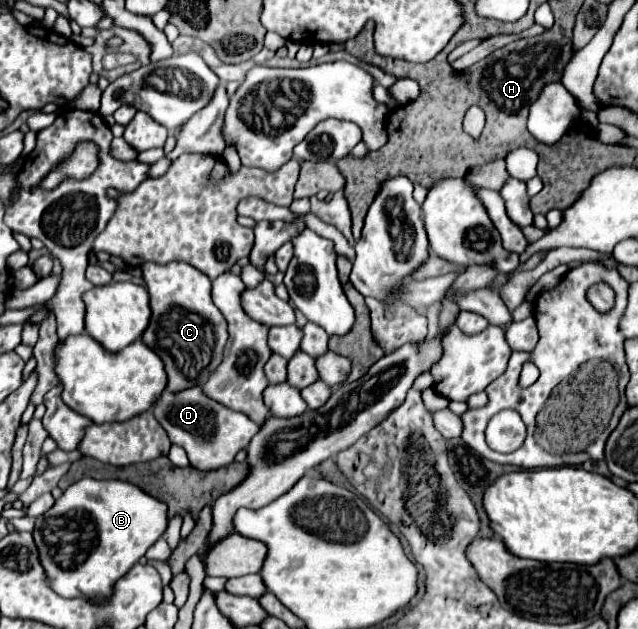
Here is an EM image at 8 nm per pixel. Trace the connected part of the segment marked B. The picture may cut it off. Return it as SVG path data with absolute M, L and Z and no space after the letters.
M82 479L70 485L62 497L36 519L34 541L50 587L62 597L86 597L104 601L112 585L154 545L166 531L166 503L154 499L126 481Z

